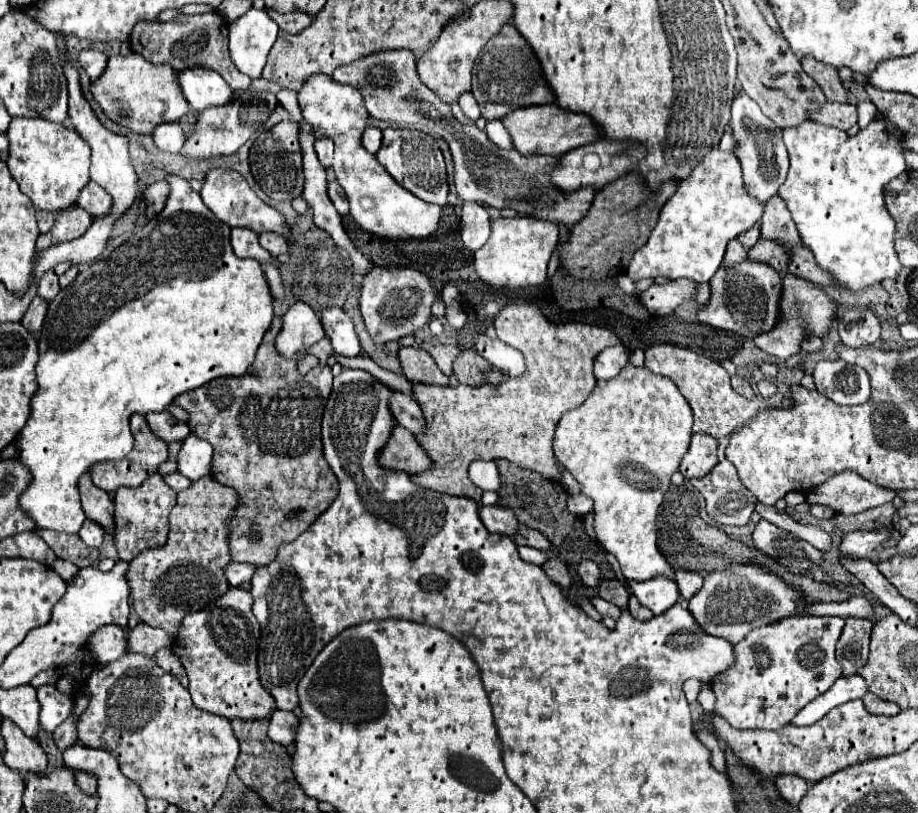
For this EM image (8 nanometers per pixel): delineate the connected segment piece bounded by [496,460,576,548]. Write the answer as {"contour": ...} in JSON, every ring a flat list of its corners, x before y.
{"contour":[[498,460,496,464,500,470,500,478,502,478,502,488,498,490,498,496,500,496,498,504,514,510,520,524,542,532,556,548,560,548,566,542,568,530,574,528,574,520,576,520,576,516,570,514,566,508,568,492,558,482,546,480,538,472,522,470,508,460]]}

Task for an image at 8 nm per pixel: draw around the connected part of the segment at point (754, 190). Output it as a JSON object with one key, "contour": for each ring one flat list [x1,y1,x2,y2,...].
{"contour":[[738,92,732,102,732,118,730,118,732,134,738,142,738,148,734,154,738,156,742,170,744,170,744,184,752,196,756,196,760,202,766,202,770,196,778,192,782,182,786,180,788,172,788,152,782,142,782,130,762,114,758,104,748,98,748,94]]}

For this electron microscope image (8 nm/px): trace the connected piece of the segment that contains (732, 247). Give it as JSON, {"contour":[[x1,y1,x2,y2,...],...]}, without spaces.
{"contour":[[730,240,722,266,724,268,732,268,732,266,738,266,740,262,744,262,744,260,746,260,746,250,740,246,738,240]]}

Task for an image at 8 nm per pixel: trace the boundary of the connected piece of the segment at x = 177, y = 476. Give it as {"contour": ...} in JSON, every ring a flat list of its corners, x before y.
{"contour":[[174,472,174,474,168,474,168,476,164,476,164,482,174,490,174,492,180,492,180,490,186,490,192,482,186,478,186,476,182,476,180,472]]}

